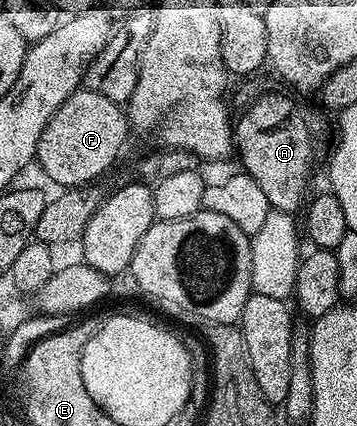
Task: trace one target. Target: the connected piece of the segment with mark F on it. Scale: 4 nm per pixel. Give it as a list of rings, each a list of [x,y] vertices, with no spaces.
[[[79,88],[75,94],[68,96],[68,100],[64,100],[64,104],[60,104],[52,120],[48,120],[38,141],[36,162],[37,165],[42,165],[43,172],[60,186],[58,188],[85,187],[88,184],[86,182],[96,181],[115,162],[129,134],[129,119],[119,103],[108,100],[108,96],[100,96],[100,92]]]

